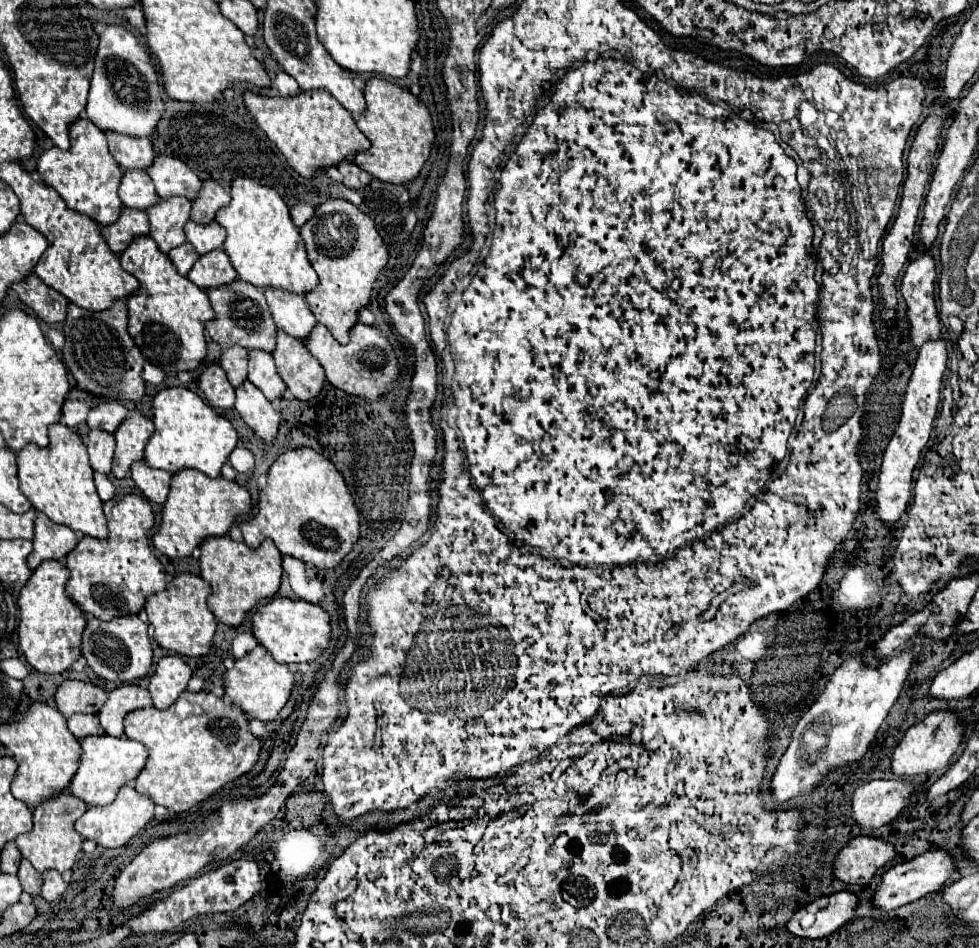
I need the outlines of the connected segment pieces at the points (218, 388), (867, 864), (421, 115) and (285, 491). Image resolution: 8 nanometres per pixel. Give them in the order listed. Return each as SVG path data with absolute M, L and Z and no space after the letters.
M218 363L208 365L200 377L198 377L198 387L202 389L206 401L212 407L220 407L220 409L232 409L234 405L234 387L230 385L230 381L226 379L226 373L222 371L222 367Z
M854 837L836 857L834 873L844 883L868 885L878 869L896 857L896 847L880 837Z
M370 77L364 85L366 109L356 117L356 127L370 139L368 151L358 151L352 161L372 177L388 183L406 183L414 179L430 155L434 125L426 105L408 89L382 79Z
M298 447L298 449L286 449L270 465L268 483L258 495L258 513L248 519L242 519L240 531L248 547L258 547L258 543L262 543L264 539L272 539L280 549L280 553L296 557L314 567L328 569L336 567L350 553L354 541L360 535L360 515L354 507L344 477L336 471L334 463L310 447Z

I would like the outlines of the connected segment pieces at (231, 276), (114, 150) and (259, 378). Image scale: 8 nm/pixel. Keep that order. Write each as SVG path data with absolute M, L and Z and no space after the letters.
M214 249L206 255L200 255L194 267L188 273L188 279L196 283L200 289L218 287L232 283L236 279L236 271L222 249Z
M106 131L112 157L122 169L146 169L154 159L154 149L148 137L130 137L116 131Z
M250 351L250 367L248 367L248 379L270 399L280 399L286 385L284 381L280 379L278 371L276 371L276 365L274 365L274 359L272 359L272 353L266 353L266 351Z

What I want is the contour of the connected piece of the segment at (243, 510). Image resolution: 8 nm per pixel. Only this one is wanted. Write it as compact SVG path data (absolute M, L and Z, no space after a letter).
M186 469L172 475L170 493L162 509L162 521L158 531L152 535L154 547L168 557L188 557L210 535L226 535L230 525L244 517L252 507L250 493L234 481L224 477L210 479L200 471Z

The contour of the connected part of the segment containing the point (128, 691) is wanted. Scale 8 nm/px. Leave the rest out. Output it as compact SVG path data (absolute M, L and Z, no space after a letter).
M134 683L120 685L110 691L108 701L102 705L102 709L98 713L100 725L104 727L104 731L108 735L124 737L124 725L122 725L124 715L134 709L142 709L142 707L150 707L150 705L152 705L152 699L150 699L148 689L134 685Z

